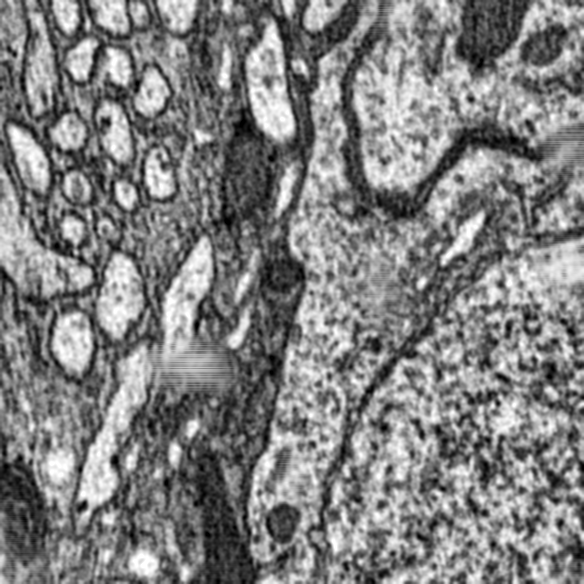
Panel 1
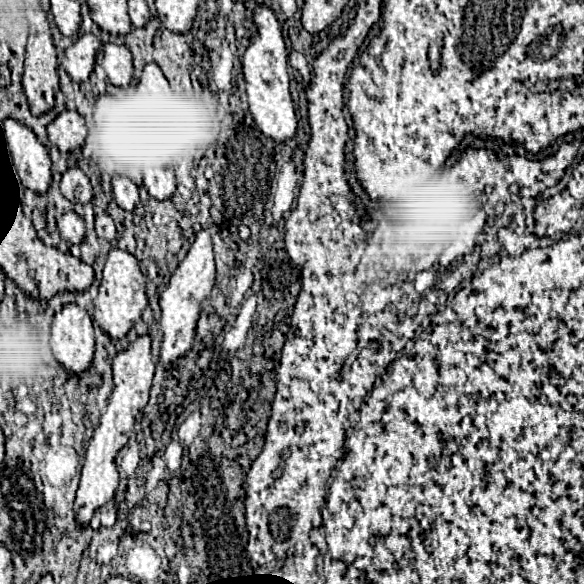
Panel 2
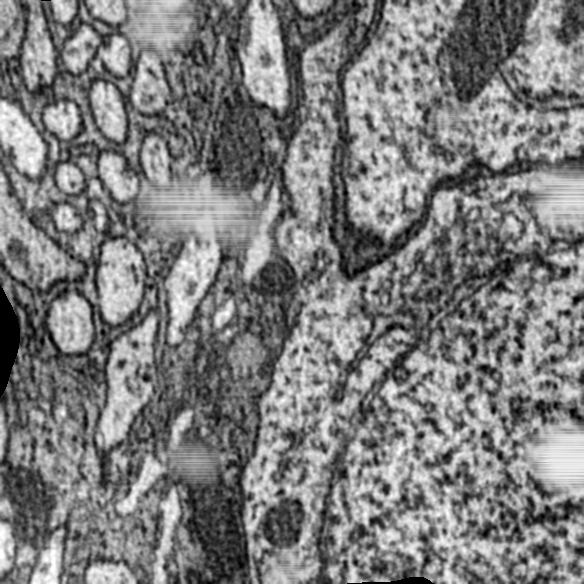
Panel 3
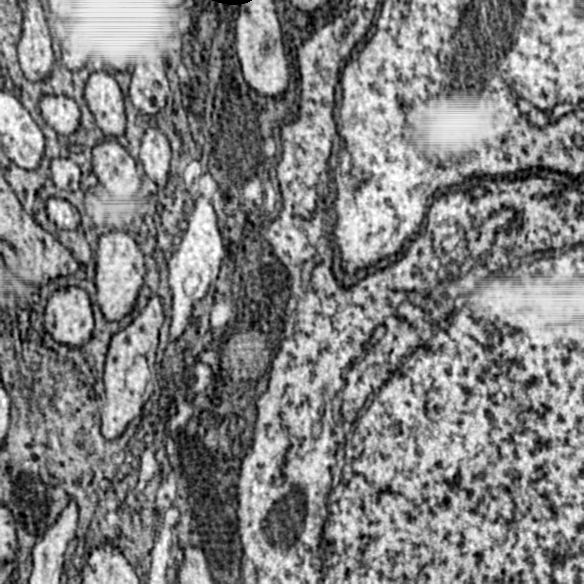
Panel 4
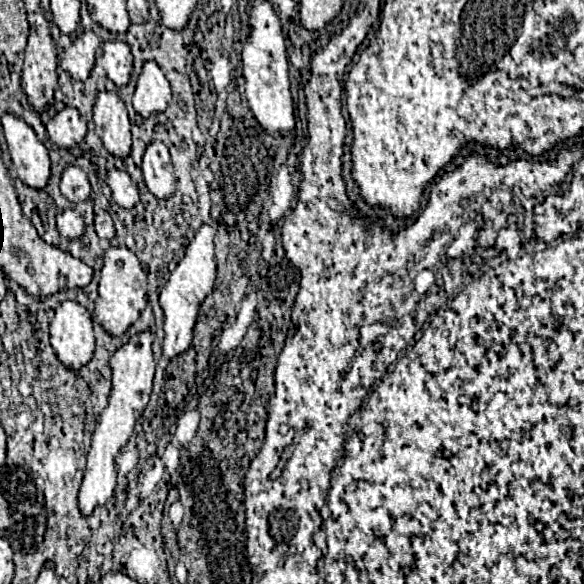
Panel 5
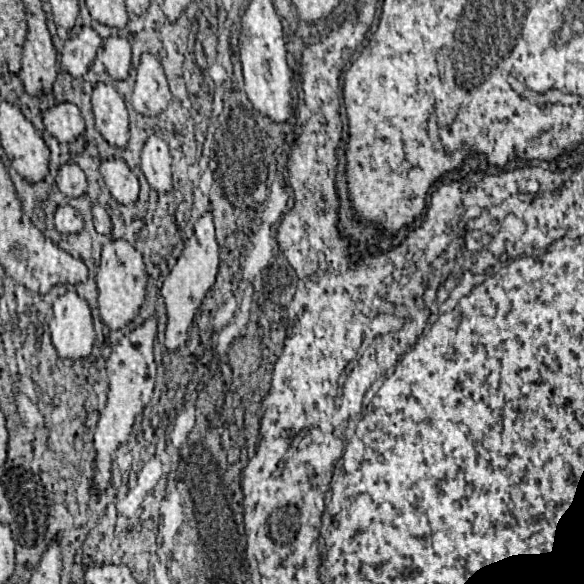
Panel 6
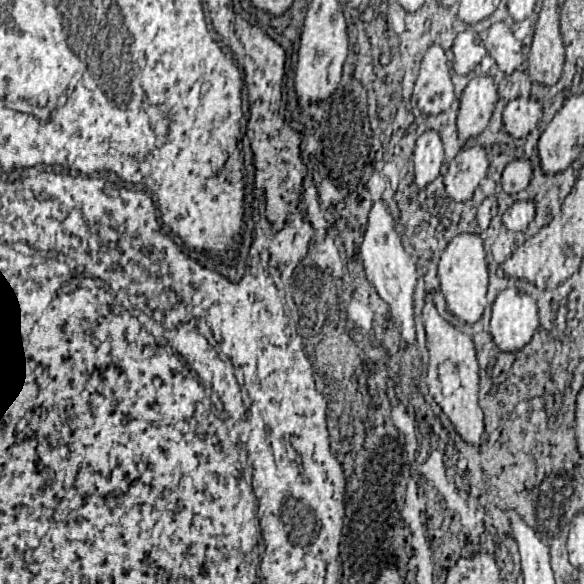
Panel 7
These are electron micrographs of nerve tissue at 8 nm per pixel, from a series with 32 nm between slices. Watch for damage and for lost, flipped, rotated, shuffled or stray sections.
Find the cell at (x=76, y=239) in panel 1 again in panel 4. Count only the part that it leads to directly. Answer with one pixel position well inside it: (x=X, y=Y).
(x=65, y=215)

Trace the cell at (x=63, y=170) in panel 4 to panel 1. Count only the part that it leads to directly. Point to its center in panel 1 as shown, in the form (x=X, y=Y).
(x=76, y=187)

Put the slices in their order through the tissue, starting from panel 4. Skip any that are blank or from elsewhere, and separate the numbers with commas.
4, 7, 3, 6, 5, 2, 1

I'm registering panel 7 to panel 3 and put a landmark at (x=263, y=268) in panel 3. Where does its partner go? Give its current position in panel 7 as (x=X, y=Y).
(x=320, y=268)

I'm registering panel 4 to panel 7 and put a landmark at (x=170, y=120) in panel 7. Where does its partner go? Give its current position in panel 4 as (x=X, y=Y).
(x=413, y=120)

